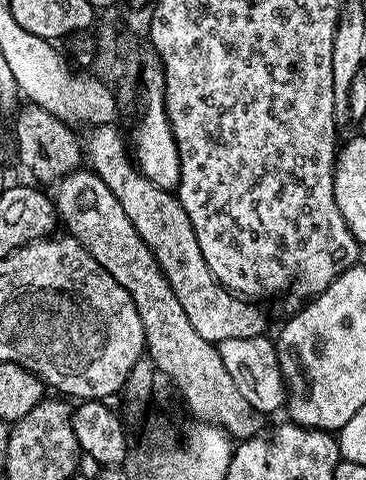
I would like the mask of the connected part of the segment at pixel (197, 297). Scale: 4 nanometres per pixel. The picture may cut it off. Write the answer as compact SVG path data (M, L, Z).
M115 124L96 126L85 138L85 158L90 169L94 170L105 184L109 184L109 192L121 200L121 208L125 208L125 216L137 228L141 240L155 254L163 274L169 280L177 300L181 300L181 308L185 308L185 316L189 316L189 324L197 328L205 340L219 343L221 340L260 336L268 329L269 320L261 320L261 316L247 314L245 308L229 302L231 291L225 289L213 276L209 264L205 264L205 256L201 256L201 244L197 244L195 229L191 227L189 216L172 191L163 190L153 184L129 157L129 146L123 143Z

